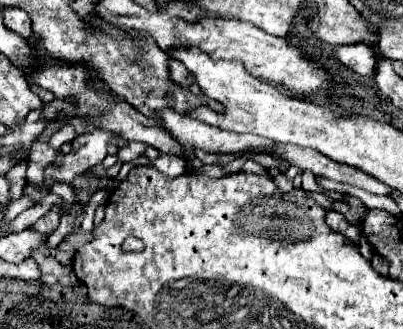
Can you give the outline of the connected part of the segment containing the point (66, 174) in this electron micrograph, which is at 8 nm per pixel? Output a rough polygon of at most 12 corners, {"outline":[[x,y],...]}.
{"outline":[[95,128],[73,140],[61,166],[47,166],[45,188],[95,168],[119,134]]}

